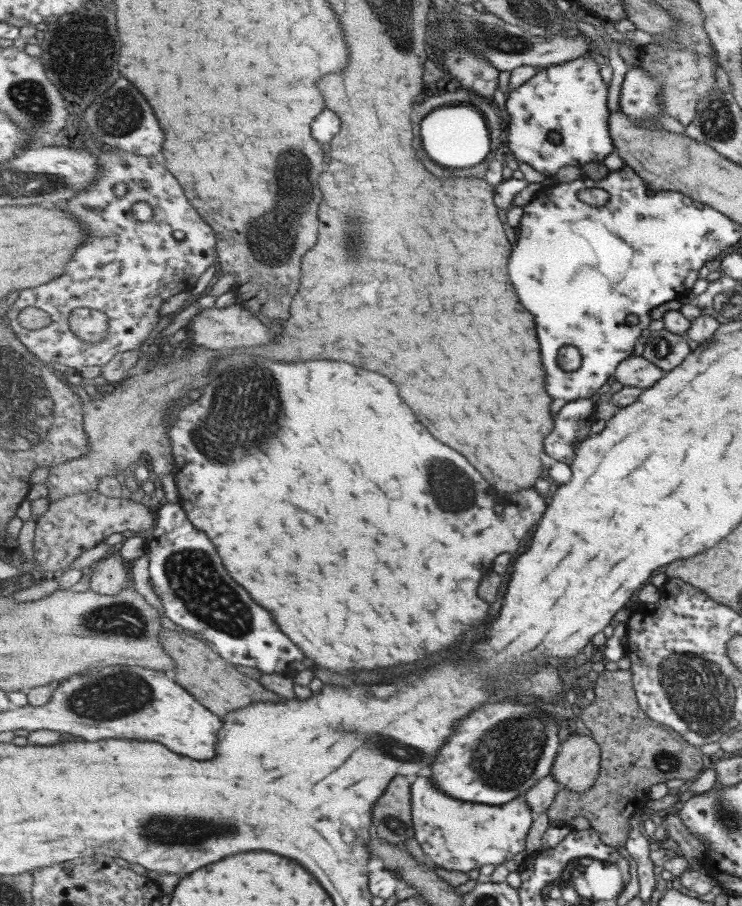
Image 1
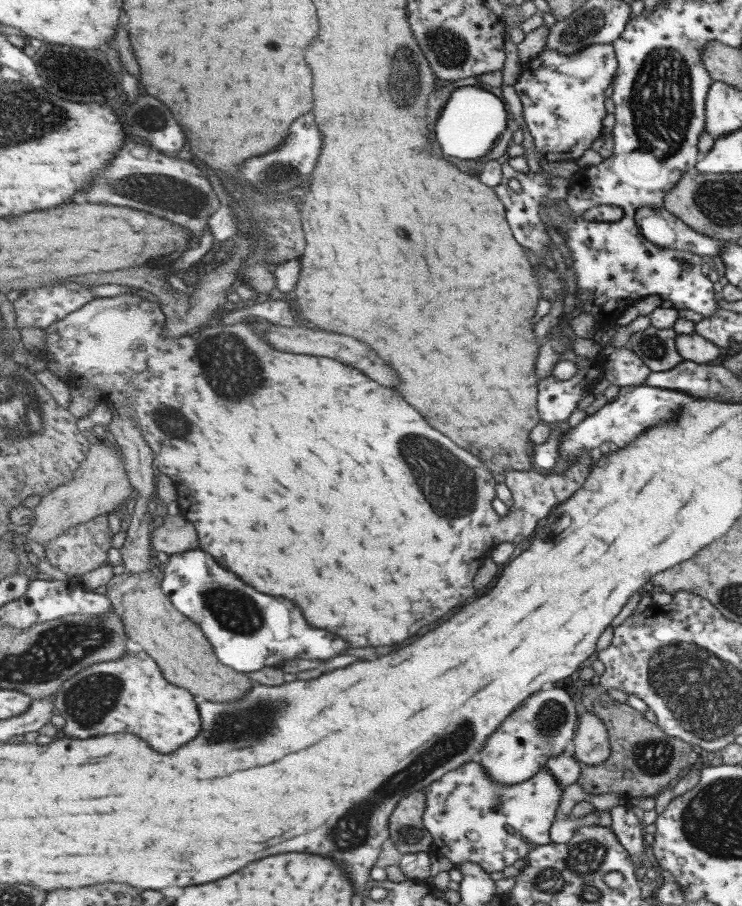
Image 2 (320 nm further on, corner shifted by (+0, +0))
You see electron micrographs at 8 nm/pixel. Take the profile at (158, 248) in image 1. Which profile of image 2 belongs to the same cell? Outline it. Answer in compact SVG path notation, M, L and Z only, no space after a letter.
M63 284L58 286L43 286L33 292L28 292L14 302L16 322L19 330L22 328L39 327L48 329L54 322L67 318L69 314L83 308L88 302L99 299L91 289L83 284Z

